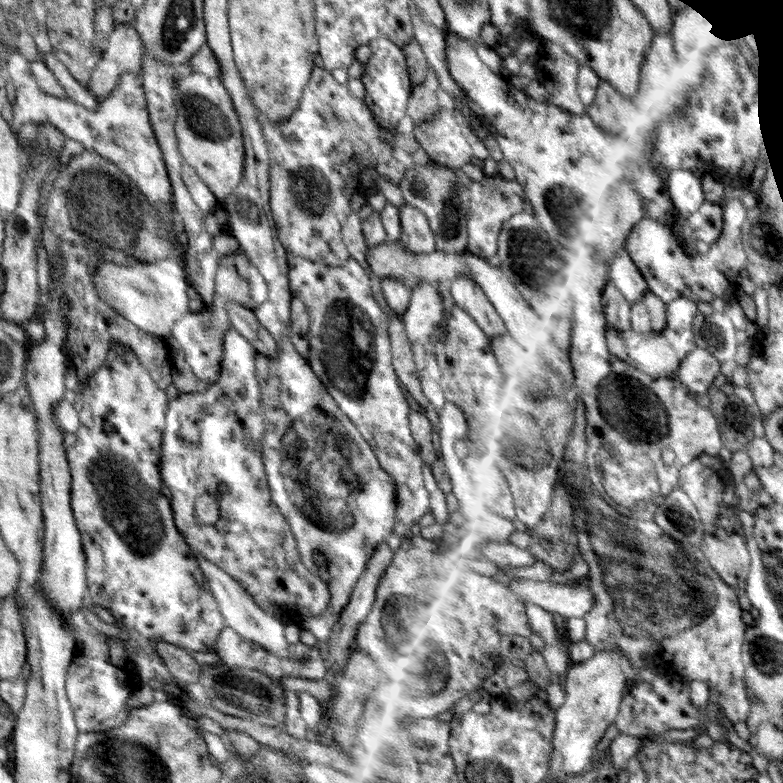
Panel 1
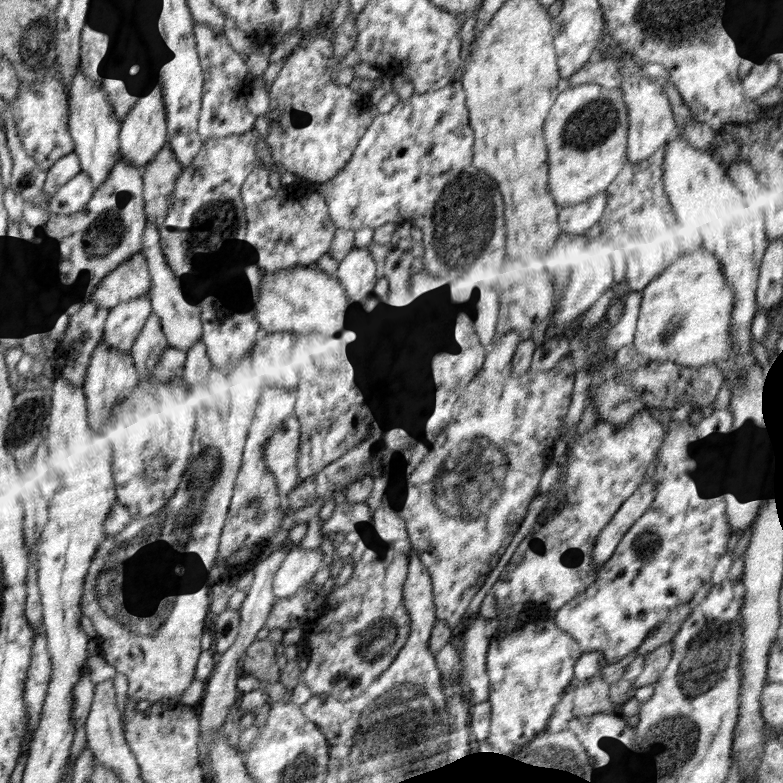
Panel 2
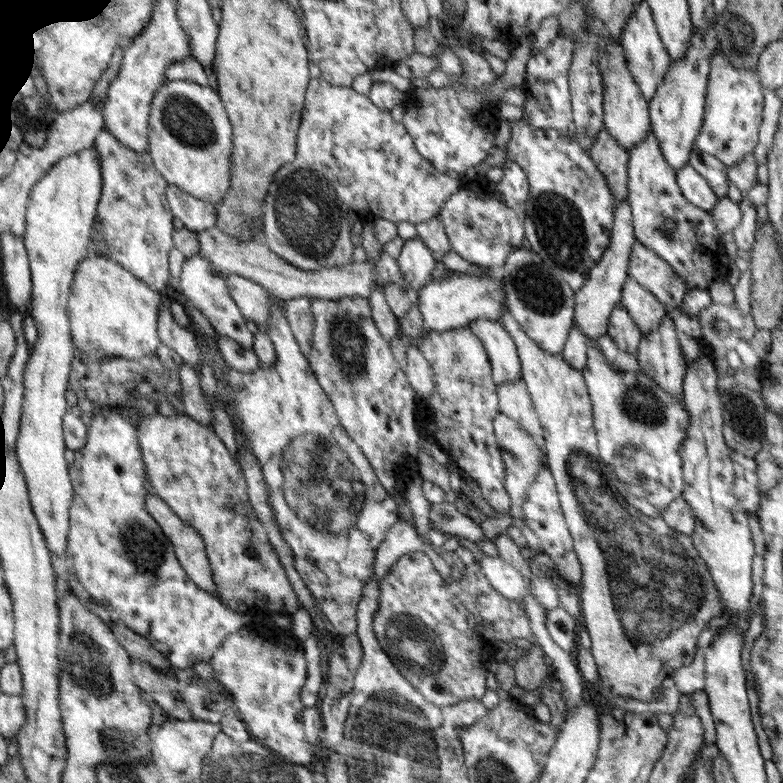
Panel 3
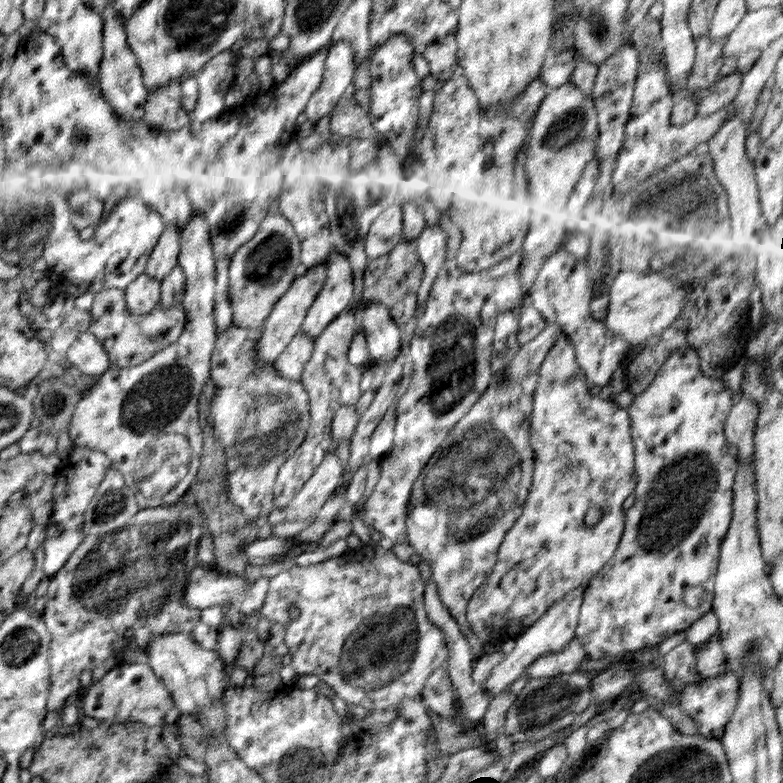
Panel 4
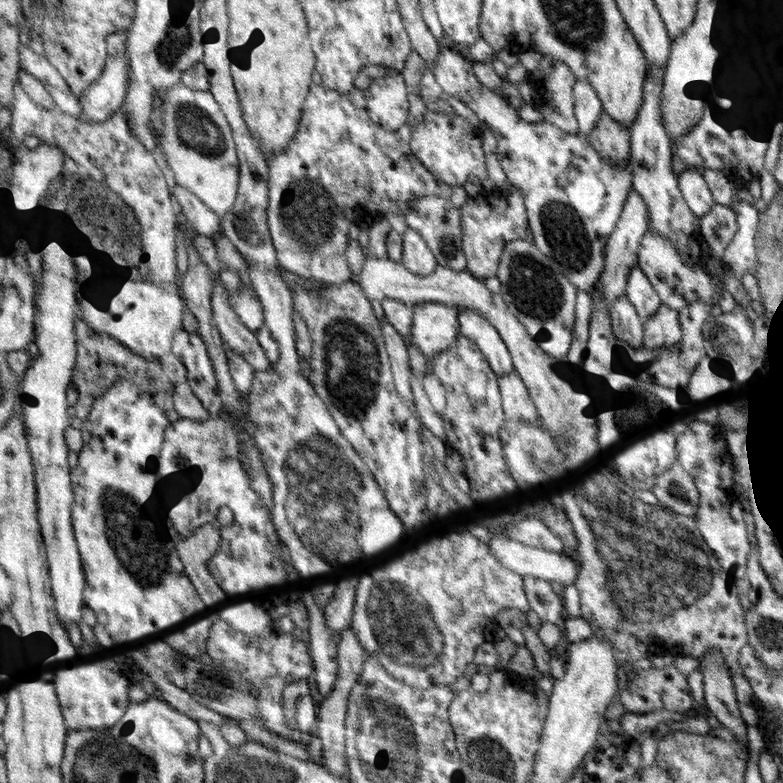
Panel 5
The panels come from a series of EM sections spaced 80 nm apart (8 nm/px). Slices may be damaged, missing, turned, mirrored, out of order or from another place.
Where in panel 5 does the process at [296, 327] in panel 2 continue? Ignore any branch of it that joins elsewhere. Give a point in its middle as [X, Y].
[434, 327]

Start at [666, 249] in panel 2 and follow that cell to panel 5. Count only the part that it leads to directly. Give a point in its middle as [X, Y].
[106, 150]

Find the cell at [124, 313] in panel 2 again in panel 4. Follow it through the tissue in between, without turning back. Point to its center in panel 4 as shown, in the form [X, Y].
[166, 256]

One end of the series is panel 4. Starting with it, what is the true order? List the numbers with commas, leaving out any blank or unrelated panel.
4, 1, 5, 3, 2

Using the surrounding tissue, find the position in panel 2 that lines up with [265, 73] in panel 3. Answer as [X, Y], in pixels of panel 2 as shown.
[507, 77]

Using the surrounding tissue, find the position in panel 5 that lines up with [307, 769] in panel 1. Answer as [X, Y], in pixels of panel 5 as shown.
[298, 770]

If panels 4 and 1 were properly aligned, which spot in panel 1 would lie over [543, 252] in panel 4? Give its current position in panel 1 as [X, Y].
[255, 242]

